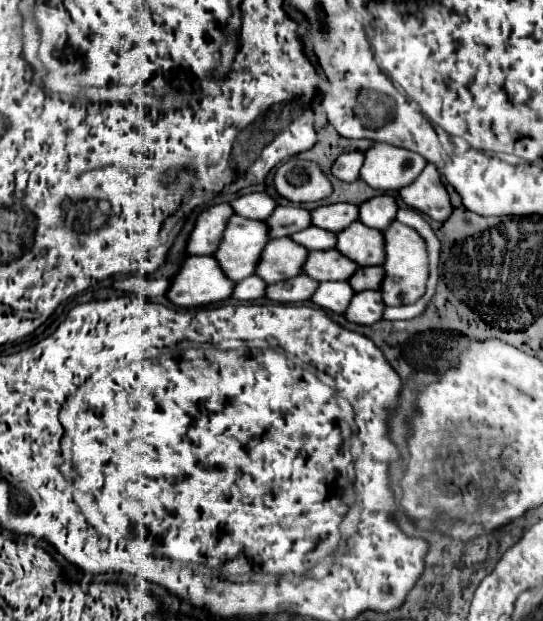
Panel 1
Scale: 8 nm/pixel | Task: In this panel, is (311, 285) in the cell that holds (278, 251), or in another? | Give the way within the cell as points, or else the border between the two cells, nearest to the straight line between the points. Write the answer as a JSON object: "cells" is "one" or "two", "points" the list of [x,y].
{"cells":"two","points":[[267,285],[276,284],[276,282],[281,282],[288,278],[294,278],[294,276],[300,275],[301,273]]}

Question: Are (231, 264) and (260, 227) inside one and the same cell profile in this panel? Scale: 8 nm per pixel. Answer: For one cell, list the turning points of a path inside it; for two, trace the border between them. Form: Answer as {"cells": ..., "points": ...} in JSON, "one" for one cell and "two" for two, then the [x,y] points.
{"cells":"one","points":[[241,248]]}

